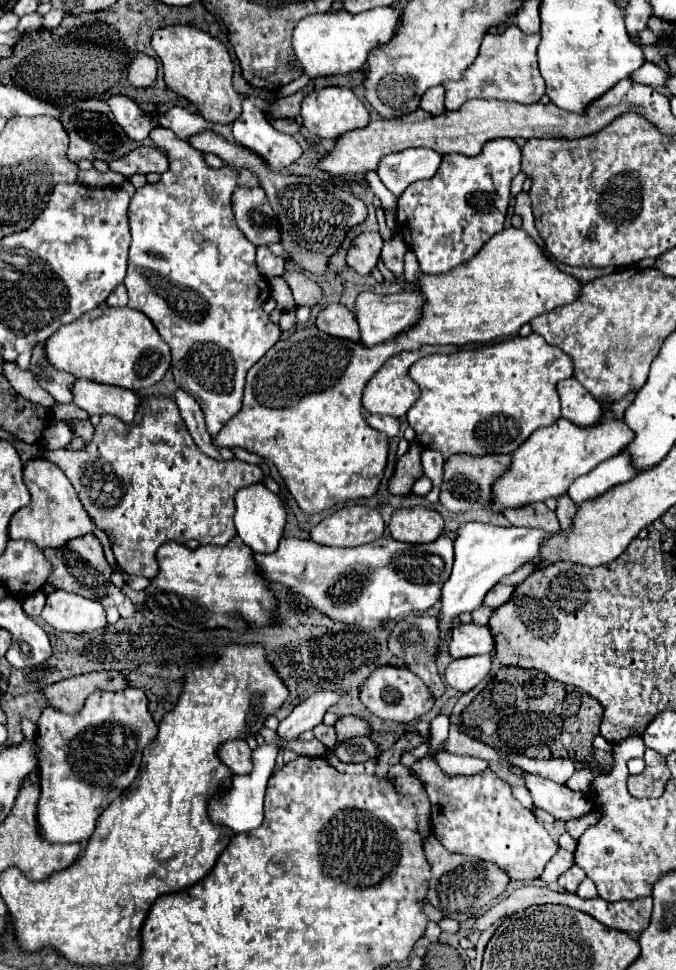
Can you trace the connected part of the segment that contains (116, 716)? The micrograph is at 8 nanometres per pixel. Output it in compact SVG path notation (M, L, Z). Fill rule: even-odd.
M126 688L118 692L94 692L92 696L88 696L84 708L72 716L56 712L54 708L42 708L36 736L36 740L40 740L40 746L44 748L44 752L40 752L42 794L38 802L38 824L42 836L58 844L88 840L96 828L100 812L136 778L142 750L150 740L154 740L156 732L158 726L148 712L148 698L138 688Z

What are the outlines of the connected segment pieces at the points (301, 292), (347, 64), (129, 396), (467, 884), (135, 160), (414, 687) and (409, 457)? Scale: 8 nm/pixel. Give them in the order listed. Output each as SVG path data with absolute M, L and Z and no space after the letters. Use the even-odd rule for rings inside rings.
M300 270L284 272L282 278L284 278L284 280L288 282L288 286L292 288L292 294L294 294L294 300L296 300L298 306L308 306L308 308L312 308L312 306L316 306L316 304L322 300L322 296L324 296L324 290L322 290L314 280L310 280L304 272L300 272Z
M374 8L364 14L350 14L346 10L324 12L302 18L292 36L294 64L308 78L332 76L332 74L348 74L360 70L366 64L368 52L386 40L390 40L396 24L400 22L400 10L394 8Z
M76 378L72 386L72 402L90 416L112 414L124 422L132 422L140 398L132 390Z
M430 834L424 842L426 860L430 864L430 880L428 880L428 900L432 906L440 908L444 916L454 918L458 922L482 912L488 908L510 884L504 872L500 872L494 864L482 862L470 856L456 856L452 852L444 852L444 846Z
M136 148L132 150L128 156L124 158L118 158L114 162L110 162L110 170L118 172L118 174L124 174L126 178L130 178L132 174L148 174L148 172L158 172L162 174L164 170L168 170L168 158L156 150L156 148Z
M396 666L376 668L376 672L372 672L372 676L368 676L368 680L362 684L360 700L374 716L398 724L410 724L412 720L426 714L434 704L428 686L408 668L396 668Z
M412 440L408 452L396 464L394 476L388 484L390 494L410 494L412 492L414 482L424 474L422 464L420 464L420 452L422 452L422 446L416 440Z

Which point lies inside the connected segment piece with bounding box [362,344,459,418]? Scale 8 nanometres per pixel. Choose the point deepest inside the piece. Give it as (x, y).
(391, 391)

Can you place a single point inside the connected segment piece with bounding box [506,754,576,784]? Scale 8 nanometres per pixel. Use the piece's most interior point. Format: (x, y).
(556, 769)

